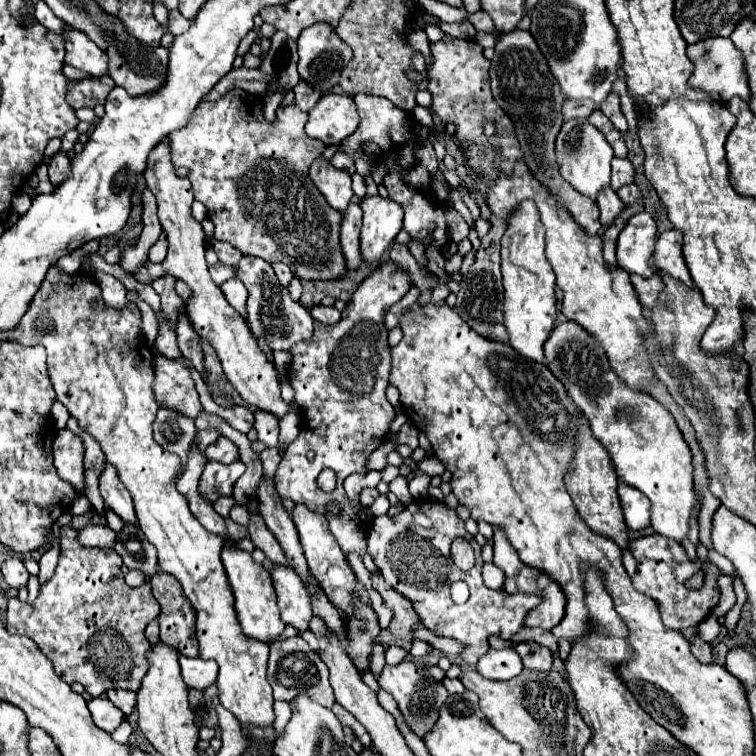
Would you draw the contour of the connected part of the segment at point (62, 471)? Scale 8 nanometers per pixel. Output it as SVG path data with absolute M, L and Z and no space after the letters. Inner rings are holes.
M68 427L60 429L54 439L54 465L58 475L78 489L78 495L84 495L84 443L80 435L72 433Z

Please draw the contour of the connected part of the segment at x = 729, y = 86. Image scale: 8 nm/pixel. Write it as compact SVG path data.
M708 37L694 45L688 45L688 59L694 63L694 73L690 77L692 87L700 87L710 93L710 97L718 103L728 103L732 97L742 97L744 101L750 99L748 77L744 69L742 51L734 47L734 43L726 37Z

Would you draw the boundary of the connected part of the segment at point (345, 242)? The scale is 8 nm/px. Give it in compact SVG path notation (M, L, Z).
M352 199L344 213L342 221L342 233L340 233L340 243L342 251L346 257L346 267L348 271L356 271L362 255L360 255L360 227L362 227L362 209L358 207L358 201Z

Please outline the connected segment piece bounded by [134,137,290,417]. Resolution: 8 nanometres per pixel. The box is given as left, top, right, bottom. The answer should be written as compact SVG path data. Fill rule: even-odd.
M164 137L148 155L144 179L158 201L158 219L162 223L162 229L168 235L170 247L168 247L166 261L162 265L154 265L154 263L142 265L134 273L136 281L148 285L160 275L172 273L178 279L182 279L186 285L190 285L194 295L188 303L188 317L190 317L194 329L198 331L198 335L208 339L210 345L216 349L216 353L222 361L222 369L224 369L228 381L232 383L232 387L238 391L238 395L248 405L256 405L258 409L266 409L266 411L268 409L280 409L280 411L270 411L270 413L282 417L290 405L280 397L280 381L278 381L278 373L276 373L272 361L260 349L260 345L254 339L244 317L226 301L224 293L212 281L212 277L208 273L208 263L204 257L206 235L202 231L202 225L192 217L192 209L190 209L192 201L194 201L192 185L188 179L176 175L176 169L170 161L170 139L168 137ZM284 403L286 403L286 409L284 409Z

